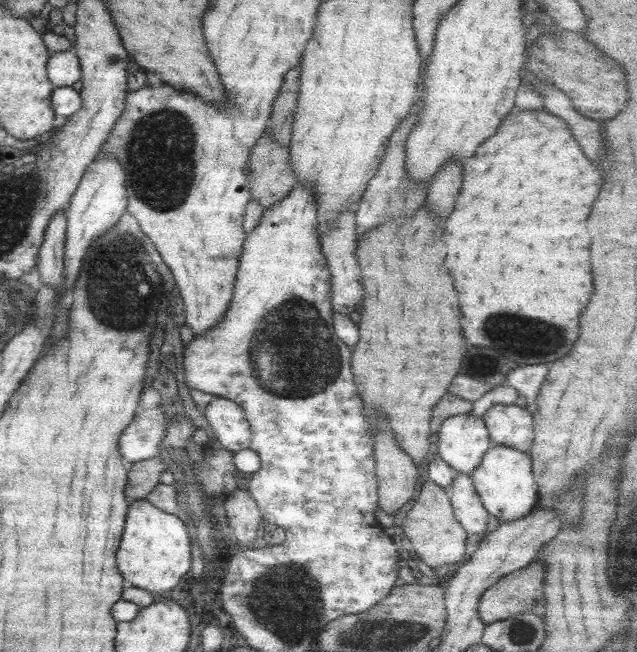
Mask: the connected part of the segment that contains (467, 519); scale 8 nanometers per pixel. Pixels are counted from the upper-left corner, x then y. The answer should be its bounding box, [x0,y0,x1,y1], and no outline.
[449,476,489,534]

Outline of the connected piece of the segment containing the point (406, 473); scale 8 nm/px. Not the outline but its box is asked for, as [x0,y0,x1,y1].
[373,430,423,516]

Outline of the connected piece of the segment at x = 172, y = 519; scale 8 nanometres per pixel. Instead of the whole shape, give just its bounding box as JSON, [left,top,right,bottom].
[115,500,189,610]

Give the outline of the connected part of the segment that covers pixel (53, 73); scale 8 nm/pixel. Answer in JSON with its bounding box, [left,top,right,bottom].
[47,52,81,88]

